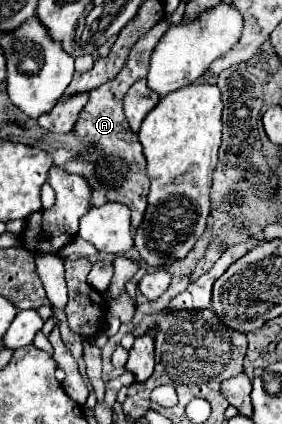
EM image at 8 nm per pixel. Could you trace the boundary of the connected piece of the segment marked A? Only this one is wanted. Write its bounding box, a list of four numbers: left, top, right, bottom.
[63,18,169,230]

